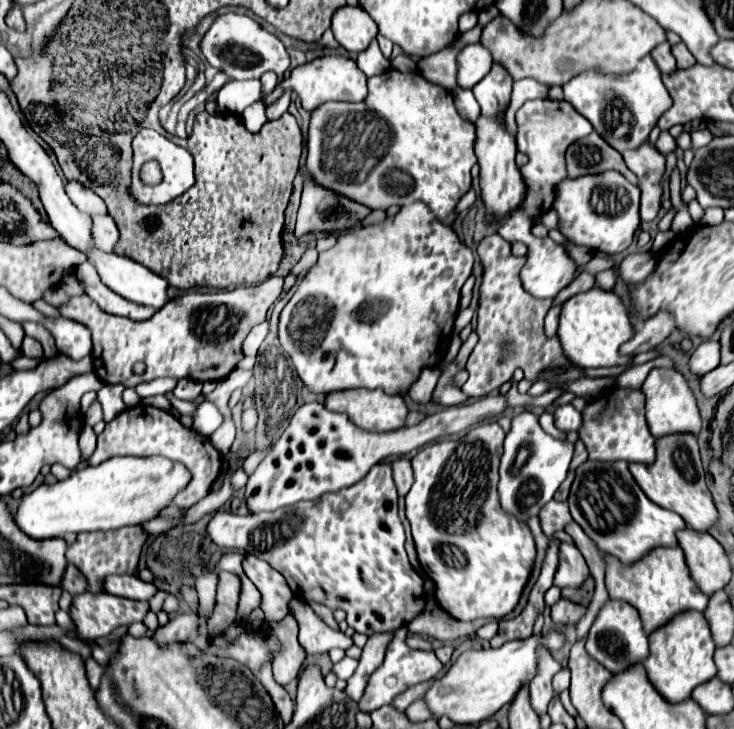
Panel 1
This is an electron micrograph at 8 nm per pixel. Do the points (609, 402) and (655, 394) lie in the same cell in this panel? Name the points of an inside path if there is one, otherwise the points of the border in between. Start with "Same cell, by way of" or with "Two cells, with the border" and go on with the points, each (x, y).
Two cells, with the border (641, 390), (645, 397), (646, 421), (648, 422), (648, 427), (650, 427), (650, 433), (657, 440)

